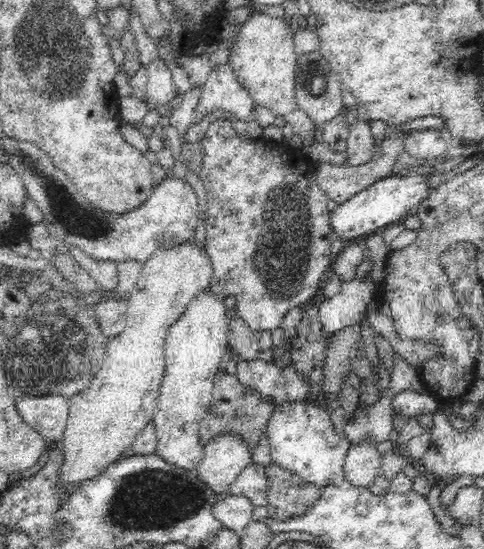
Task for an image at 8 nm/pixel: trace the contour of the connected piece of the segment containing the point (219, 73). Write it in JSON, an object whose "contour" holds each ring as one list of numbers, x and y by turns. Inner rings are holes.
{"contour":[[229,63,211,69,206,83,200,89,201,96,193,123,202,121,207,114,214,114,215,110,224,111,234,120,253,119,254,100,238,81]]}

